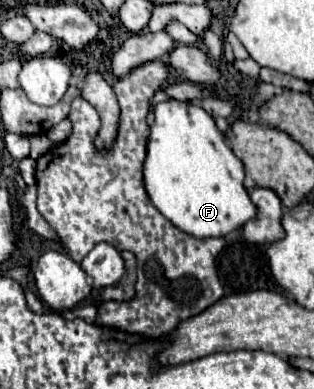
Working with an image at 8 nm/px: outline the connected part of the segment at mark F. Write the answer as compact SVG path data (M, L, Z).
M170 98L154 106L156 120L150 128L148 152L144 160L144 184L152 204L182 232L196 238L226 236L232 230L238 230L244 222L256 216L256 206L250 202L248 192L244 190L244 166L228 148L222 132L218 130L214 118L198 104Z

